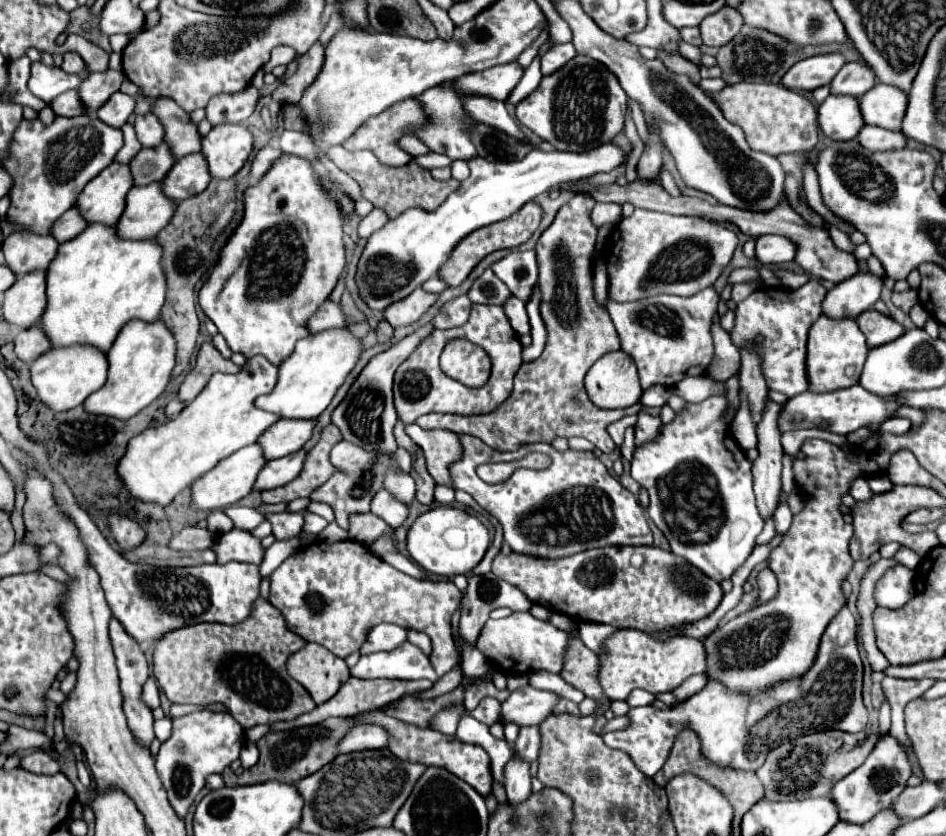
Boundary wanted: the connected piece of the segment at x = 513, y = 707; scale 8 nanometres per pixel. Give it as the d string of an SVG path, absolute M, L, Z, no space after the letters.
M532 686L518 688L508 696L506 702L502 702L498 722L502 724L514 722L516 726L542 724L542 720L546 720L548 714L554 710L556 702L558 702L558 696L554 692L536 690Z

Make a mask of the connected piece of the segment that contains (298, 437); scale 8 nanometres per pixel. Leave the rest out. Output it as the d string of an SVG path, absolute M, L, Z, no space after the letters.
M278 420L274 422L256 444L262 448L266 460L288 456L302 448L302 444L310 438L314 422L304 420Z

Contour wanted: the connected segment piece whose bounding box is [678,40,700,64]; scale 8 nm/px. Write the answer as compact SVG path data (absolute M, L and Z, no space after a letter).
M680 40L680 42L678 42L678 50L680 50L680 54L682 54L684 58L688 58L688 60L694 60L694 62L698 62L698 64L700 64L700 58L698 58L698 54L700 54L700 48L696 48L696 46L690 46L688 42Z

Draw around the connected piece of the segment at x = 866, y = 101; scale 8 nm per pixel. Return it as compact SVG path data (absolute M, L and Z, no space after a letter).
M878 82L860 98L860 112L866 124L900 132L906 104L908 100L902 90Z

